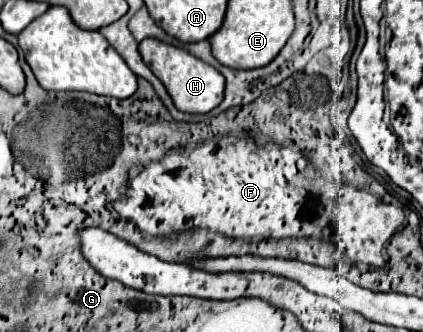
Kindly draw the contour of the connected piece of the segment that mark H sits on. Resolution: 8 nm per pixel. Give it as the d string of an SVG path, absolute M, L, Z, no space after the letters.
M149 37L139 43L139 53L143 61L153 69L153 73L167 85L169 95L173 97L173 103L177 105L177 109L187 113L209 113L223 101L223 95L225 95L223 75L209 63L191 55L189 51Z

